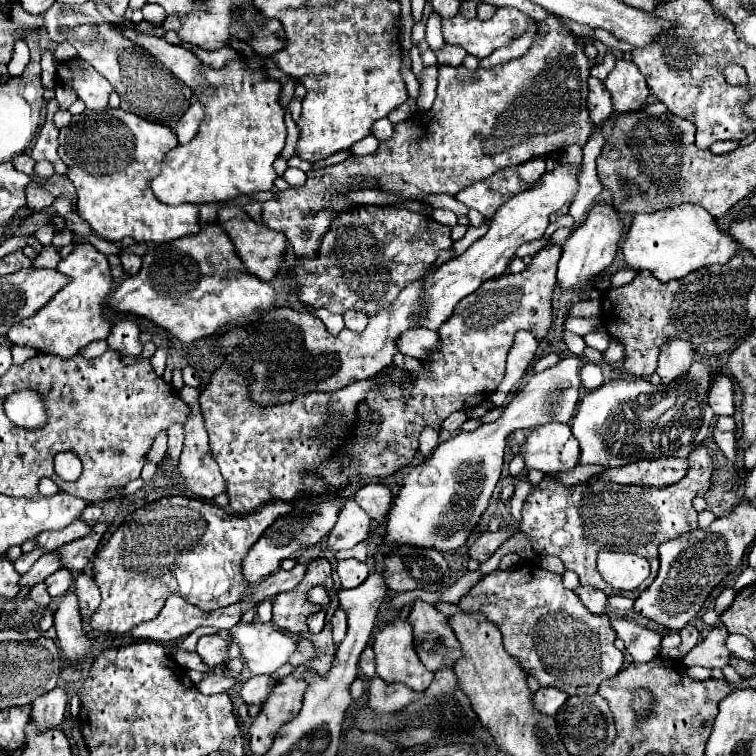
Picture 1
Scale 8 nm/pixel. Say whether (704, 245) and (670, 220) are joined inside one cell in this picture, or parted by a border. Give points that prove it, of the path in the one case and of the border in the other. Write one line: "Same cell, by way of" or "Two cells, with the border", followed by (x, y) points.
Same cell, by way of (682, 235)

